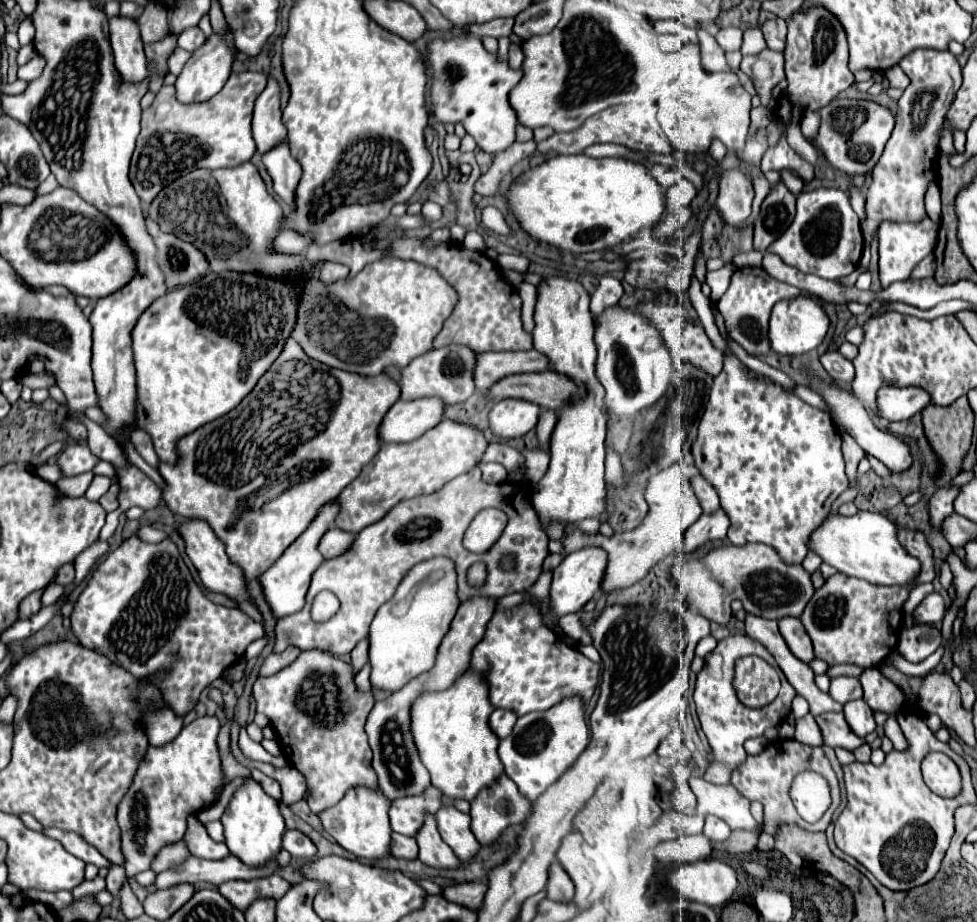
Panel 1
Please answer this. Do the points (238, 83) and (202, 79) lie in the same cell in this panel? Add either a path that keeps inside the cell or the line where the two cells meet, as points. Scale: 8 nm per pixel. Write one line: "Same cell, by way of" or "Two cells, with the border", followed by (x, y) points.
Two cells, with the border (174, 85), (180, 102), (205, 102), (212, 98), (212, 96), (220, 93), (232, 72)

